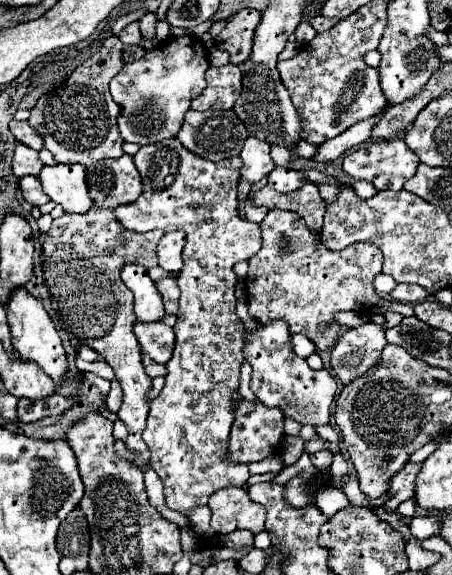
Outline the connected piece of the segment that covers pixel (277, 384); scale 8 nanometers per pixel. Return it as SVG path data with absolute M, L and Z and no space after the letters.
M276 321L260 325L256 333L248 331L246 361L252 365L250 389L266 407L278 407L282 413L302 425L326 425L330 421L330 407L334 403L338 383L326 371L314 371L308 363L290 351L290 333L286 323Z

